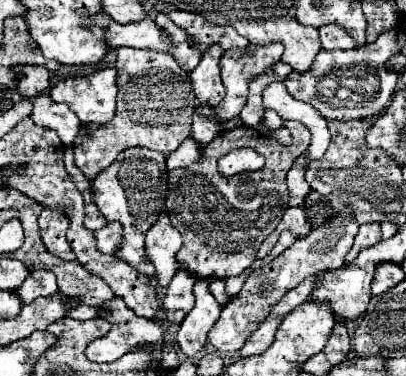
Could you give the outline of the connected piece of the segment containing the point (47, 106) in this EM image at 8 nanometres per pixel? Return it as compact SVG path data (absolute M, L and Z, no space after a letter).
M46 93L38 95L32 103L34 103L32 111L34 123L40 127L54 129L64 145L72 145L80 129L80 119L76 119L70 107L66 103L54 103Z

